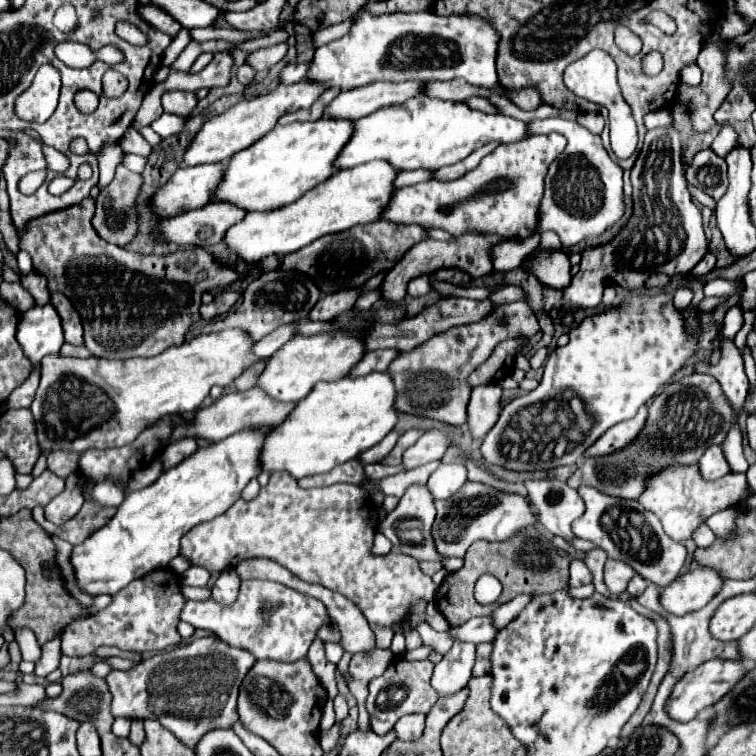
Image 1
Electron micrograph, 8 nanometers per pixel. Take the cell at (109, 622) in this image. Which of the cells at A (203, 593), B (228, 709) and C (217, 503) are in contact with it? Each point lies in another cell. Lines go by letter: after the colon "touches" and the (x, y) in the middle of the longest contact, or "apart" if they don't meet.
A: touches (181, 593)
B: touches (169, 649)
C: touches (139, 577)

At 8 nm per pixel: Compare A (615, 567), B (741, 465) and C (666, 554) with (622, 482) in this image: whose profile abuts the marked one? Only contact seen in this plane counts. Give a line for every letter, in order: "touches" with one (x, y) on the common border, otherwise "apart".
A: apart
B: touches (728, 431)
C: touches (607, 494)

